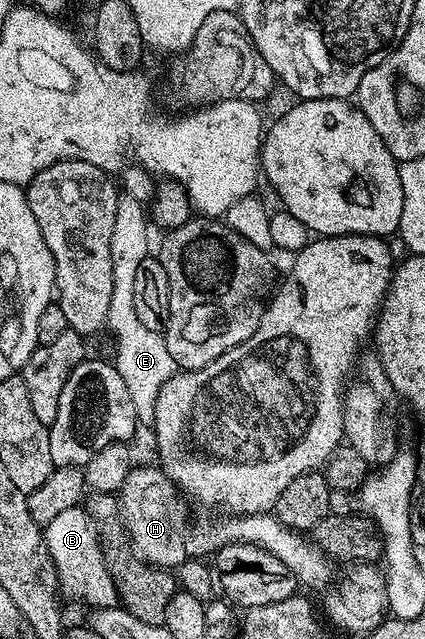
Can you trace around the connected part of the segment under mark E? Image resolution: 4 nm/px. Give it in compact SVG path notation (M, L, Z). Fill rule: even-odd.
M121 193L116 202L116 226L112 226L112 302L108 302L108 316L105 327L114 335L114 357L112 363L115 370L124 378L124 386L128 386L128 394L132 397L132 406L136 406L138 423L150 426L156 414L156 398L164 386L179 371L178 363L168 354L165 335L148 330L140 317L136 315L134 301L134 283L136 269L151 255L150 236L146 233L148 212L141 202L131 195Z

